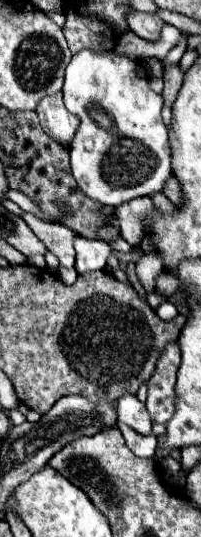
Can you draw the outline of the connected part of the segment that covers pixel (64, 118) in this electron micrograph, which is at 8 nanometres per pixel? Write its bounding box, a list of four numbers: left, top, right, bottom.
[37,91,79,143]

